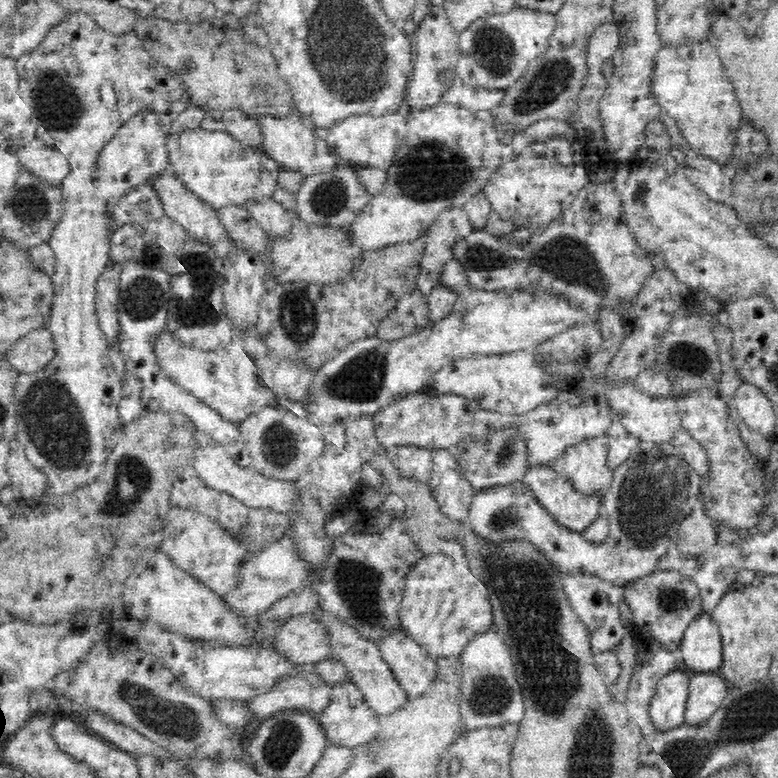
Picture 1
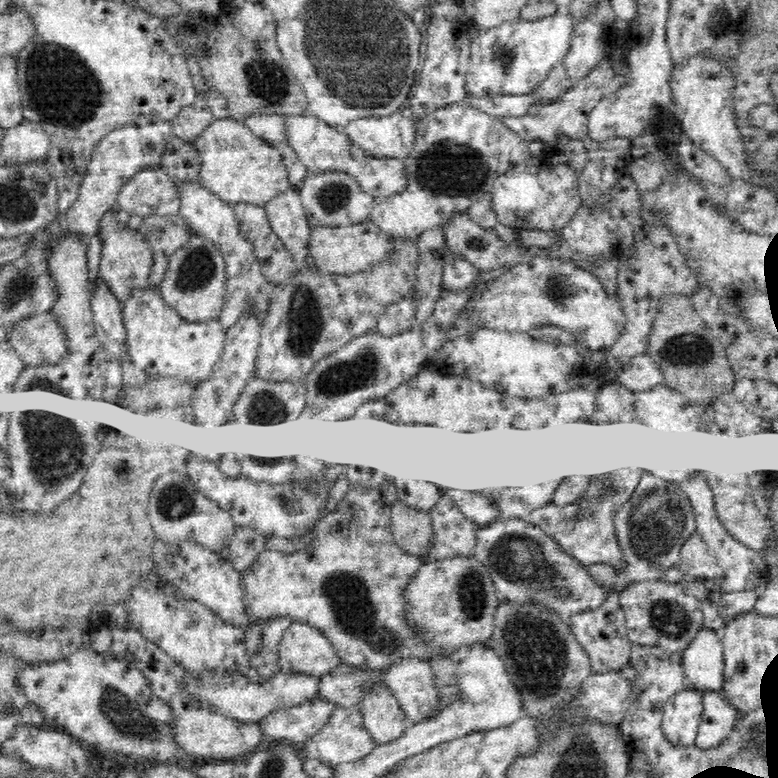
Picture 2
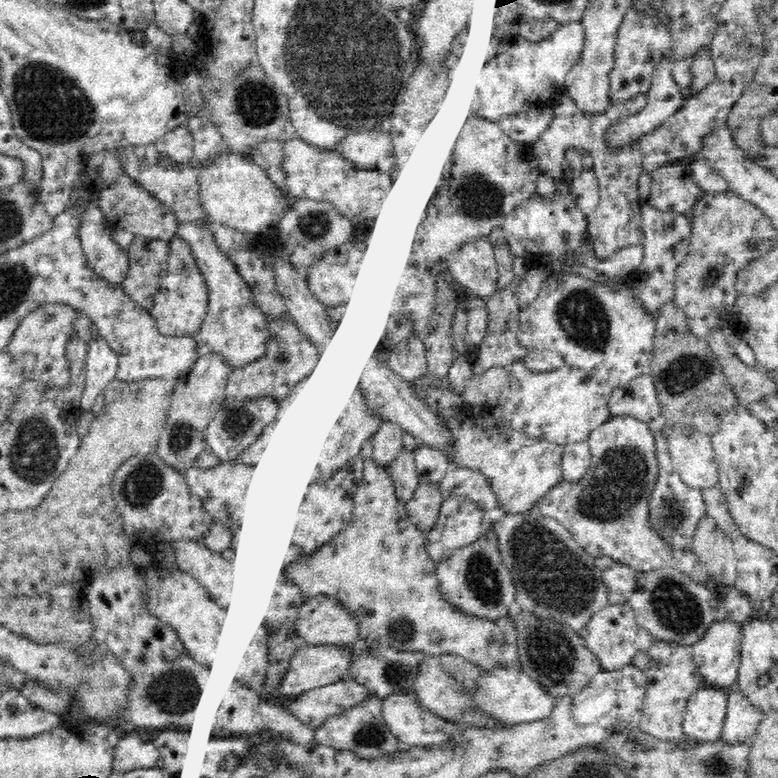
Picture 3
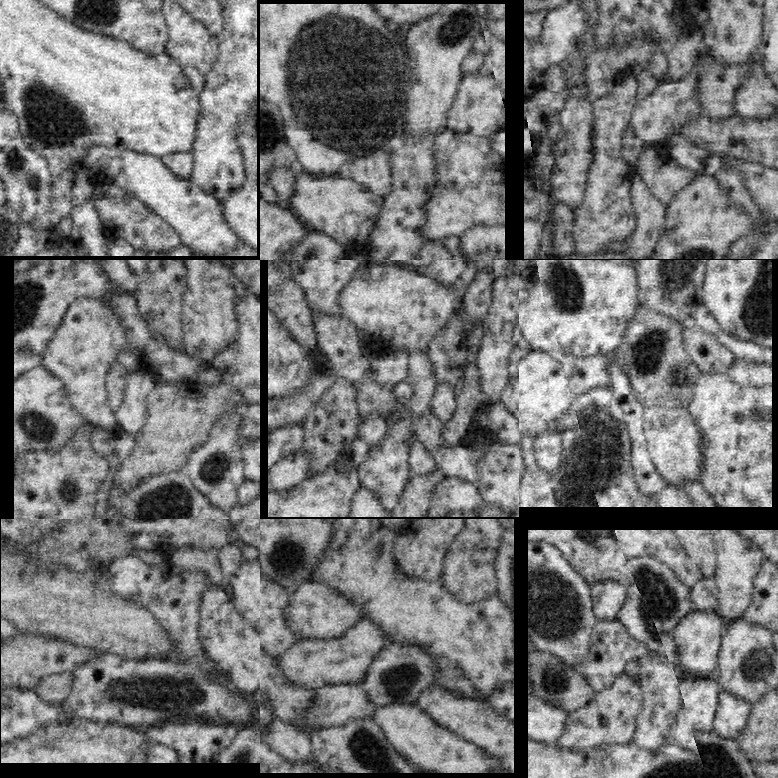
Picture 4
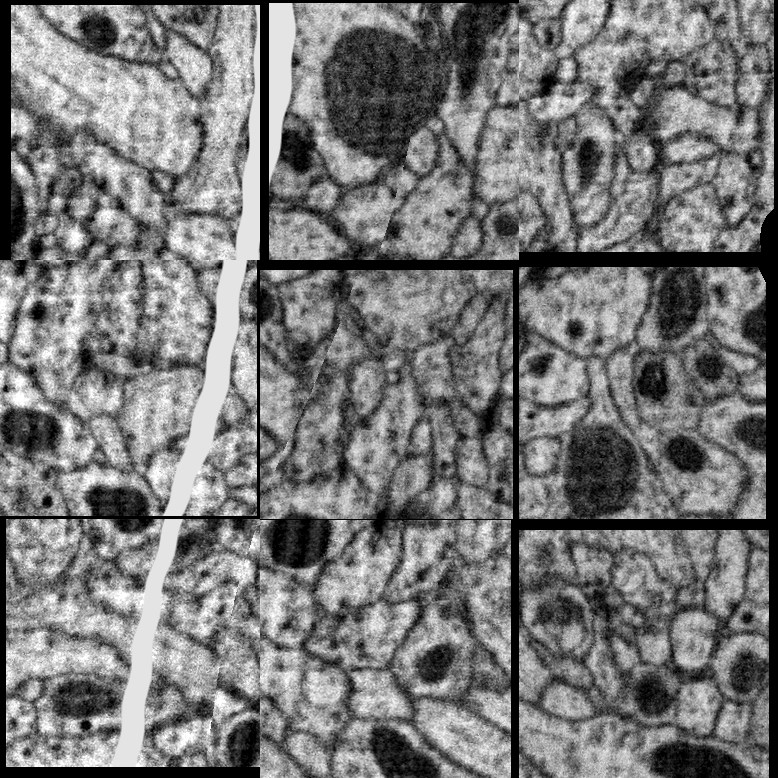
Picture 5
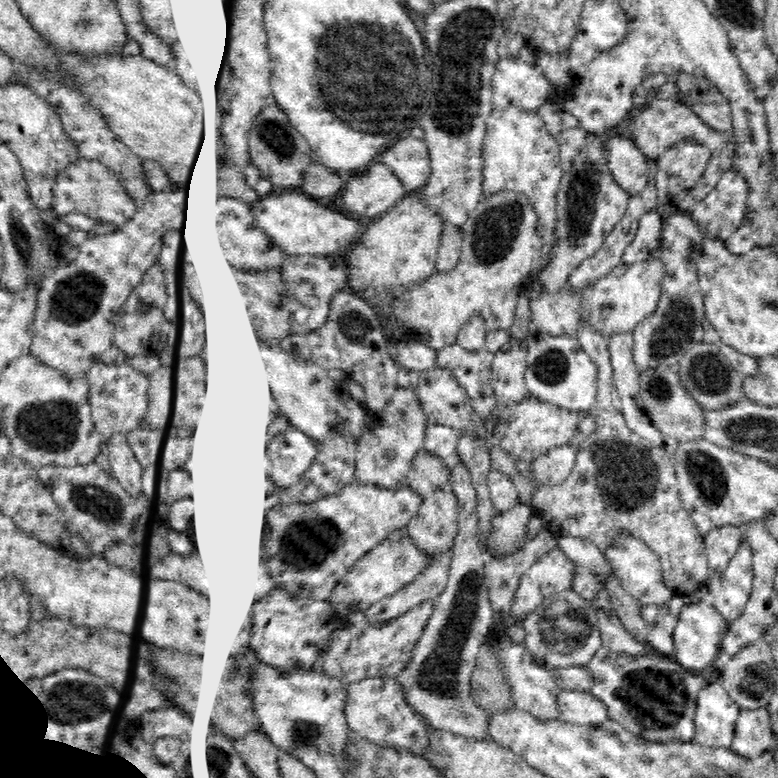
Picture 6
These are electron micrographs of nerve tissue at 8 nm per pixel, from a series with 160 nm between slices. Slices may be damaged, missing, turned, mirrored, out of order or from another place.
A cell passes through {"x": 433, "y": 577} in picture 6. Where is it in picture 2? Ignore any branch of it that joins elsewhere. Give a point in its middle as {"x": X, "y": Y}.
{"x": 456, "y": 536}

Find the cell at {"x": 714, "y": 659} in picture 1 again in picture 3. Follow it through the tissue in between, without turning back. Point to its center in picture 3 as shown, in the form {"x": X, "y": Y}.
{"x": 719, "y": 655}

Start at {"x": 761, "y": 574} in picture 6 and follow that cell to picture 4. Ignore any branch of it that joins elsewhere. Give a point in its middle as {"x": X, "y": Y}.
{"x": 776, "y": 605}

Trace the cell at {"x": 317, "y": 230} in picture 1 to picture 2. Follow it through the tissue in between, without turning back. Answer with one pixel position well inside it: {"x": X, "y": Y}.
{"x": 348, "y": 249}

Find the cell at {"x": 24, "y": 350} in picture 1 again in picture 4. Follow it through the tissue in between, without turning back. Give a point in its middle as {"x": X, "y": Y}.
{"x": 90, "y": 339}

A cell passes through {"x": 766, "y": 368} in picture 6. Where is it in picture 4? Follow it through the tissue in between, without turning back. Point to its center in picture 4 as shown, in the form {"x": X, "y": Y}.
{"x": 745, "y": 374}

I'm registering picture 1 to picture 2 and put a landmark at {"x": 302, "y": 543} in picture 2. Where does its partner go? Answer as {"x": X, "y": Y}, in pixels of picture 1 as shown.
{"x": 312, "y": 535}

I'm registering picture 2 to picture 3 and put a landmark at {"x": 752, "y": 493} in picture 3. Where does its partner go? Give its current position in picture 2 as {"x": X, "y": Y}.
{"x": 731, "y": 502}

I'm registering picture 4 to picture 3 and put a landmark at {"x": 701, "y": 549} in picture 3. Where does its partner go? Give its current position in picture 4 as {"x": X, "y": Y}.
{"x": 687, "y": 541}

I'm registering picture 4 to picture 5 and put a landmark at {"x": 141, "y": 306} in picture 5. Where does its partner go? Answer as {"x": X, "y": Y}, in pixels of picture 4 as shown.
{"x": 179, "y": 309}

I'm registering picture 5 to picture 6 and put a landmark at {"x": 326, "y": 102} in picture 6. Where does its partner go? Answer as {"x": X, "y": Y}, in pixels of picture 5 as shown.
{"x": 339, "y": 125}

